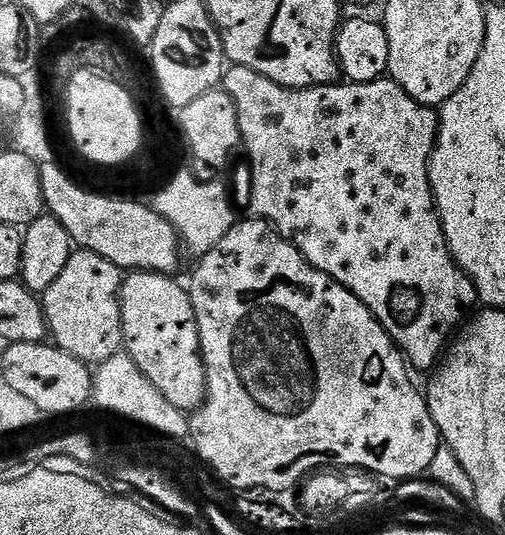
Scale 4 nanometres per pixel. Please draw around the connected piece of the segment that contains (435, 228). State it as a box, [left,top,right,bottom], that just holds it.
[223,66,479,372]

